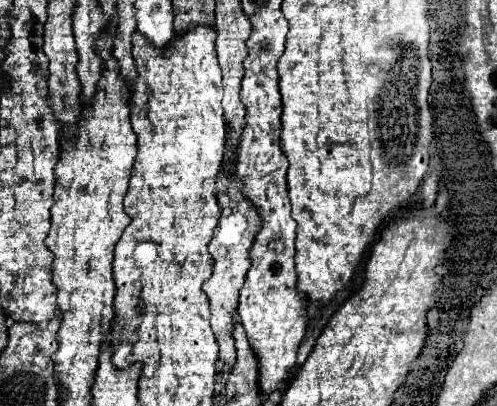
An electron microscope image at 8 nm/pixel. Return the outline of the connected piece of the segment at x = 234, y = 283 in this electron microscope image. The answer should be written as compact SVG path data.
M231 173L231 183L225 195L219 197L221 205L221 219L219 227L215 227L215 235L209 245L209 253L215 261L213 275L209 281L203 283L203 291L209 297L211 305L211 327L219 343L219 361L225 365L235 365L235 339L233 339L233 317L237 313L237 299L239 299L239 289L243 287L243 279L251 267L249 259L249 249L255 241L255 235L261 227L259 213L255 213L255 207L251 205L249 199L243 199L243 193L239 191L239 181Z

